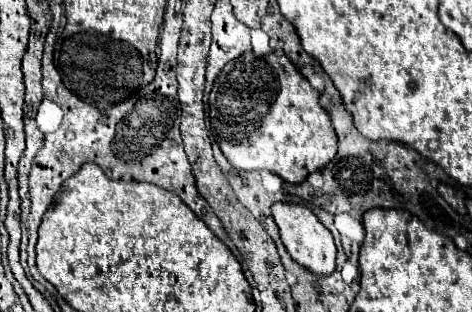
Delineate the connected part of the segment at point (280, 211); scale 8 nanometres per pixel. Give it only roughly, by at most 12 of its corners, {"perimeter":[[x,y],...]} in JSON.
{"perimeter":[[274,203],[286,251],[316,275],[334,271],[332,233],[310,209]]}

